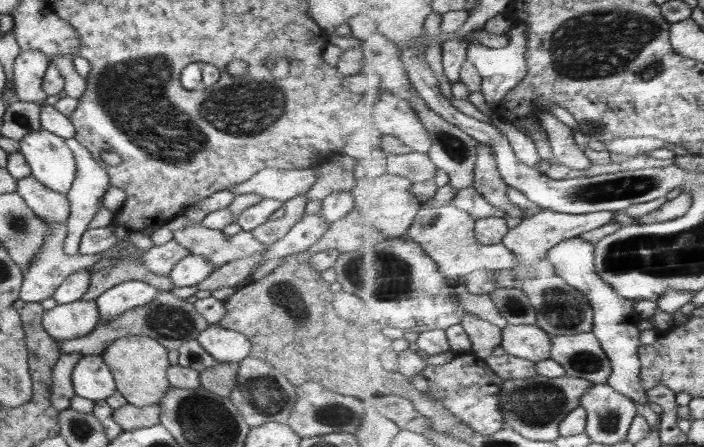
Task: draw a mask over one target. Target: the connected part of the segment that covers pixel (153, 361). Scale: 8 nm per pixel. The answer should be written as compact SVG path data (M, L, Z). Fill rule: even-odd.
M128 335L111 342L101 354L112 371L115 385L127 402L137 407L159 403L171 387L167 379L168 350L154 338Z

